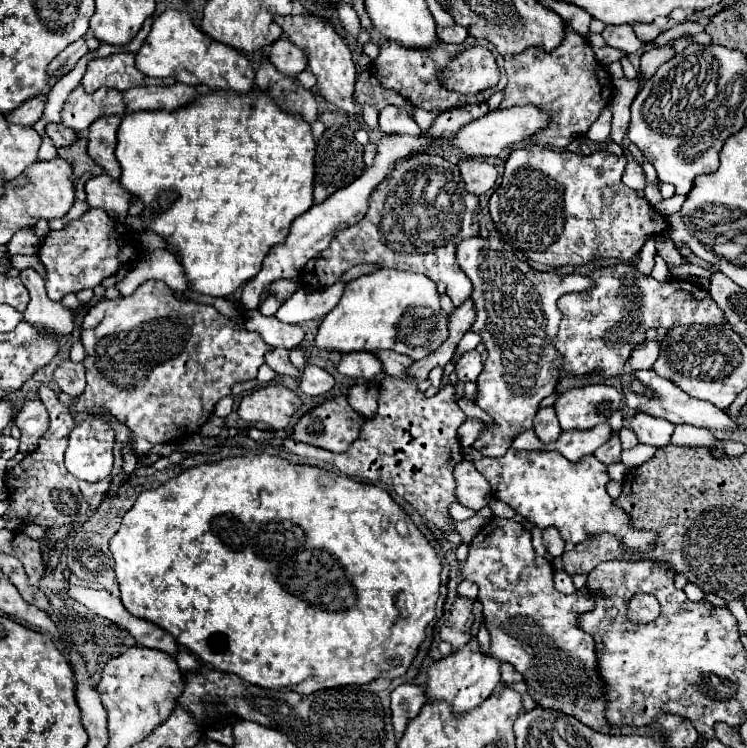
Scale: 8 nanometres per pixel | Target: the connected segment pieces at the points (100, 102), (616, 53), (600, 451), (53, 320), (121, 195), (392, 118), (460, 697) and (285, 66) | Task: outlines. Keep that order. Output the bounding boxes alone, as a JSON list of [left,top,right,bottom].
[[62,85,126,133],[594,47,626,65],[596,433,622,465],[20,267,74,335],[86,175,132,221],[380,105,422,137],[426,641,500,715],[268,39,308,75]]

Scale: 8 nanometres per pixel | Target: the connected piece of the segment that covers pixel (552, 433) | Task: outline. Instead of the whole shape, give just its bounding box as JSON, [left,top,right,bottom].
[534,407,562,443]

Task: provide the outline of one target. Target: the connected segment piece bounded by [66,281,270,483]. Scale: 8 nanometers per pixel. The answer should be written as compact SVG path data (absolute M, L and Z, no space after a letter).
M162 281L142 283L134 295L114 301L102 299L84 317L80 341L88 353L86 365L86 389L72 403L72 413L78 419L70 433L66 449L66 469L84 481L102 481L110 475L114 465L114 431L102 419L102 413L112 413L118 421L132 429L136 453L148 453L158 443L182 443L194 437L200 427L212 417L214 405L230 395L236 383L254 381L258 367L264 363L264 353L270 345L258 333L250 333L244 327L244 319L234 321L220 315L212 305L180 303L172 297L172 289Z

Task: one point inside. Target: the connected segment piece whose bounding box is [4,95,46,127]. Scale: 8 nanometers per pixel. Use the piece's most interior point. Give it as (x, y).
(28, 113)

